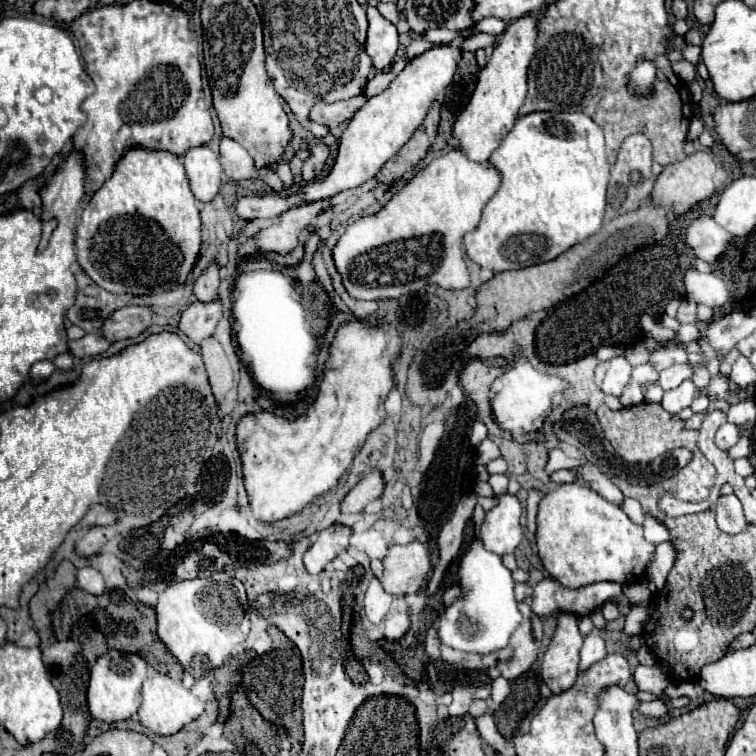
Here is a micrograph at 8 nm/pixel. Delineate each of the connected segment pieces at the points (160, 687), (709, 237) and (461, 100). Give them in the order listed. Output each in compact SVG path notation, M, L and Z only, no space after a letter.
M155 673L143 683L143 701L139 707L139 721L147 729L151 729L155 735L173 735L179 729L183 729L187 723L197 719L201 713L203 713L203 703L189 689L185 689L181 681Z
M699 217L687 229L687 245L695 251L699 259L713 265L725 257L731 245L731 233L713 221L713 217Z
M463 53L453 77L453 83L445 89L443 109L461 109L469 103L469 97L475 89L475 81L479 75L479 65L473 53Z

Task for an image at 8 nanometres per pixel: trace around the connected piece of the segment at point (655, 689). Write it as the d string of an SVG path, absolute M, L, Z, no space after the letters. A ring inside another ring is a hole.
M639 665L633 673L635 681L637 681L637 687L639 691L647 691L647 693L653 693L657 697L661 697L665 693L665 687L669 685L669 679L667 675L661 671L661 667L653 665L653 667L645 667L645 665Z

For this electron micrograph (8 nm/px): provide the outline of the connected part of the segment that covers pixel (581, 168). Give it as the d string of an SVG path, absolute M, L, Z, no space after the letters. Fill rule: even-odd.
M531 113L519 117L515 127L491 153L489 165L501 173L501 187L485 205L477 229L465 235L467 257L477 265L499 273L547 263L601 229L609 161L601 127L585 113Z

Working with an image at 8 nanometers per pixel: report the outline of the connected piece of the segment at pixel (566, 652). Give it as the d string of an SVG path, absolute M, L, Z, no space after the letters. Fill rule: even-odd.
M559 613L555 635L541 659L541 677L555 695L575 685L579 675L581 641L583 637L575 615Z

